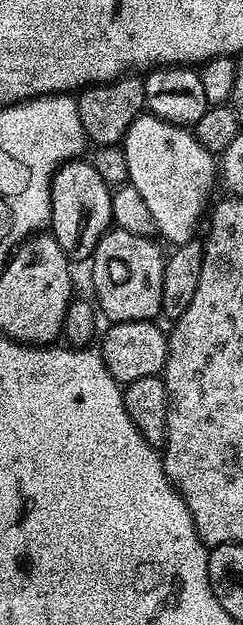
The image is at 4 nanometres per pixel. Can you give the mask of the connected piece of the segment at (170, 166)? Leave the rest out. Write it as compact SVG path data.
M141 114L130 126L124 136L122 147L126 154L127 183L142 194L142 202L146 202L150 214L156 223L156 232L169 240L169 245L184 244L197 235L196 223L200 215L209 207L208 195L212 192L212 183L218 180L218 160L202 142L198 142L195 131L189 130L182 124L171 124L158 116Z

